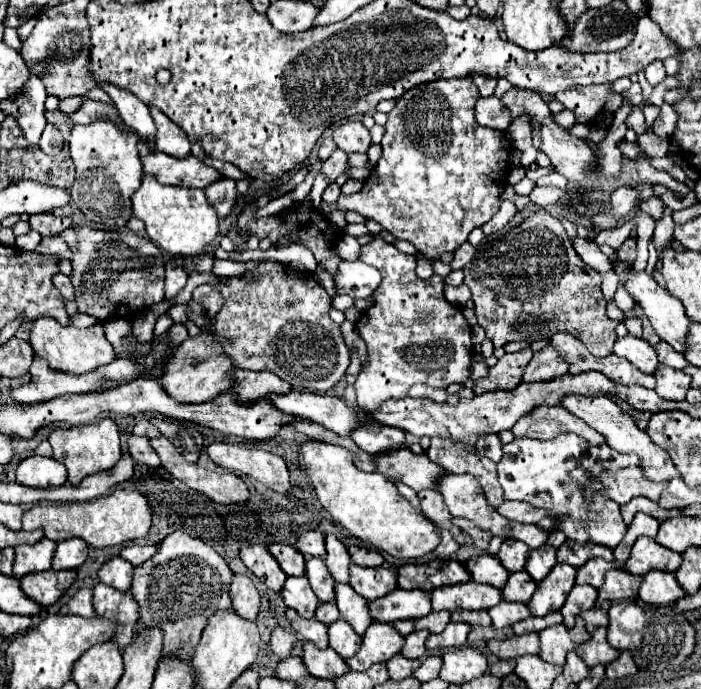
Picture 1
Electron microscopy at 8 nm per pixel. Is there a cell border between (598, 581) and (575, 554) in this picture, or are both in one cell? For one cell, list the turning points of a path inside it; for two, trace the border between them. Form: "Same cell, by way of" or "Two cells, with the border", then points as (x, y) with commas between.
Two cells, with the border (577, 568), (582, 567), (584, 563), (587, 563), (590, 559), (596, 557), (606, 558), (606, 561), (615, 561)

